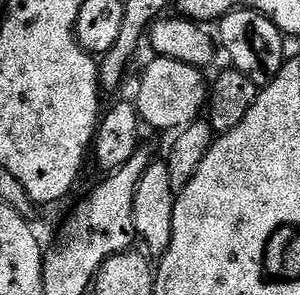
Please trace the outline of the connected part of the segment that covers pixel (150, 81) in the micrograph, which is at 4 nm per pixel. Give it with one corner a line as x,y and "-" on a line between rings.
165,57
151,58
138,85
138,97
134,99
141,120
162,131
179,131
192,121
199,120
207,104
208,83
205,74
186,63

